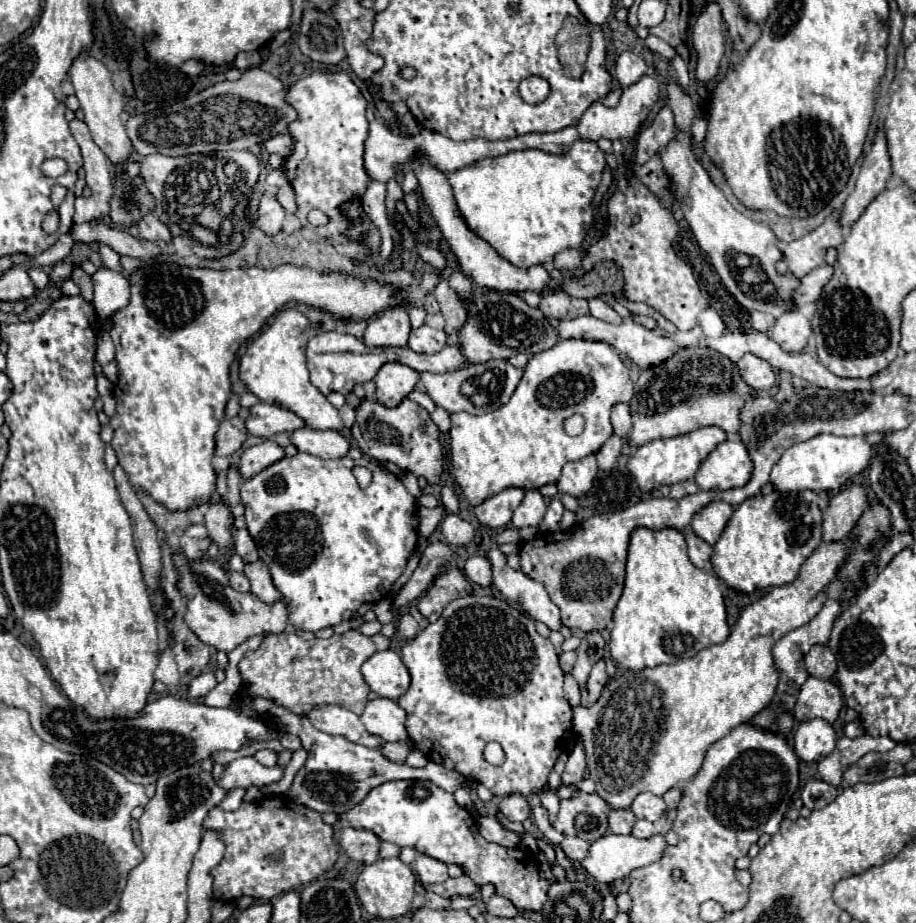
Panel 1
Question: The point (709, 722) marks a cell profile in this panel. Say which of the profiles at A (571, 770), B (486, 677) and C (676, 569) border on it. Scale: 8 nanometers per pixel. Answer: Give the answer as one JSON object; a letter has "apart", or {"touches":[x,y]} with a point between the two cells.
{"A":{"touches":[585,756]},"B":{"touches":[572,720]},"C":{"touches":[679,659]}}

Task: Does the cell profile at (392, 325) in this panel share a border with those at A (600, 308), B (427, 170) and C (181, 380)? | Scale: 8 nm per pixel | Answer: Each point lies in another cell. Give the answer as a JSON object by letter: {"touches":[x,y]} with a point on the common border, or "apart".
{"A":"apart","B":"apart","C":{"touches":[384,308]}}

